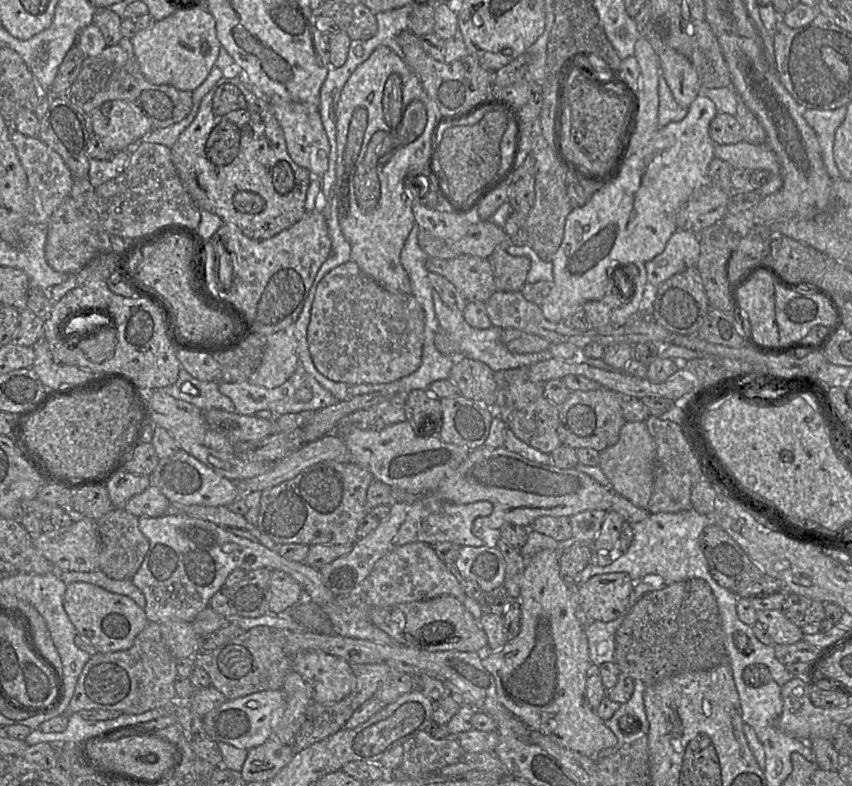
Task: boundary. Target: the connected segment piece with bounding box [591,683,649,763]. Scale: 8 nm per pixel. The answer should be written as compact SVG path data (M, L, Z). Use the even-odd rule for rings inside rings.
M635 683L635 689L631 698L623 703L613 716L607 720L606 726L614 733L617 738L617 744L612 748L600 751L594 759L597 761L608 758L616 754L625 744L631 743L643 736L647 736L649 731L649 722L646 717L643 693L647 686L643 683ZM627 717L636 718L639 722L639 731L634 734L627 734L620 728L620 721L623 726L626 725Z

